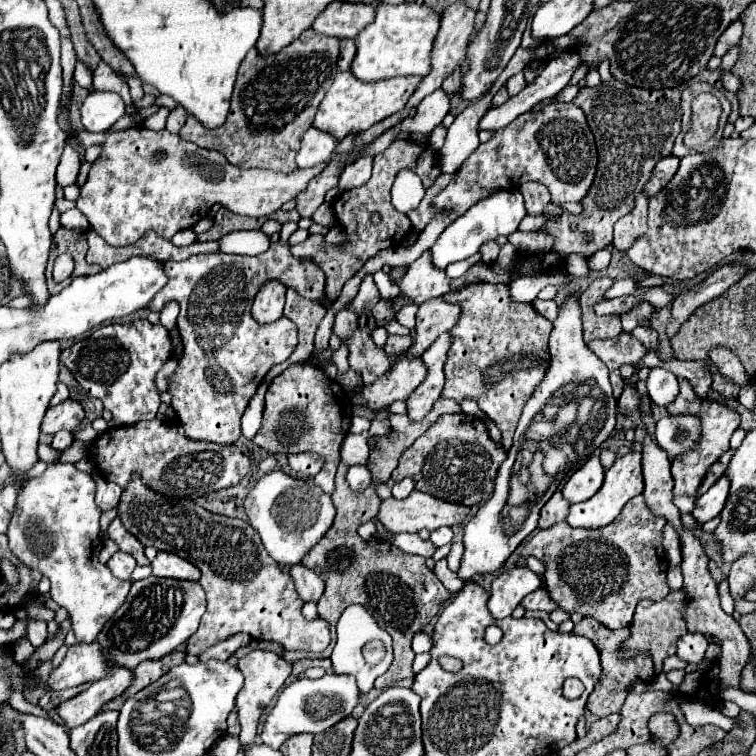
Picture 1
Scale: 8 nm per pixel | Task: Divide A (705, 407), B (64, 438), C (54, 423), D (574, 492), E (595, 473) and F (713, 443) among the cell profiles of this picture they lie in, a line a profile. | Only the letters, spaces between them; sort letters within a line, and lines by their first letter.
A F
B
C
D E

